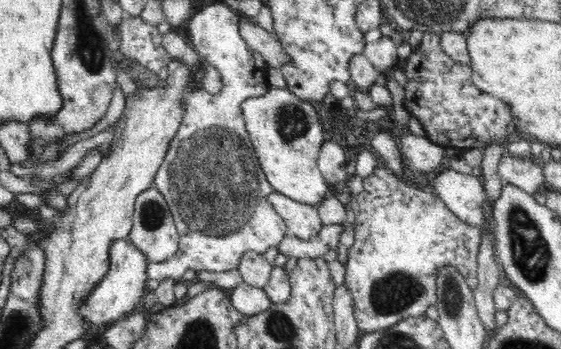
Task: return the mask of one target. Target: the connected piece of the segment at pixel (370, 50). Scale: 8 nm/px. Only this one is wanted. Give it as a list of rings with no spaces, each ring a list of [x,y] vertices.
[[[397,33],[391,36],[382,36],[376,43],[365,43],[363,54],[372,62],[378,77],[387,77],[392,67],[400,61],[396,47],[399,44]]]

